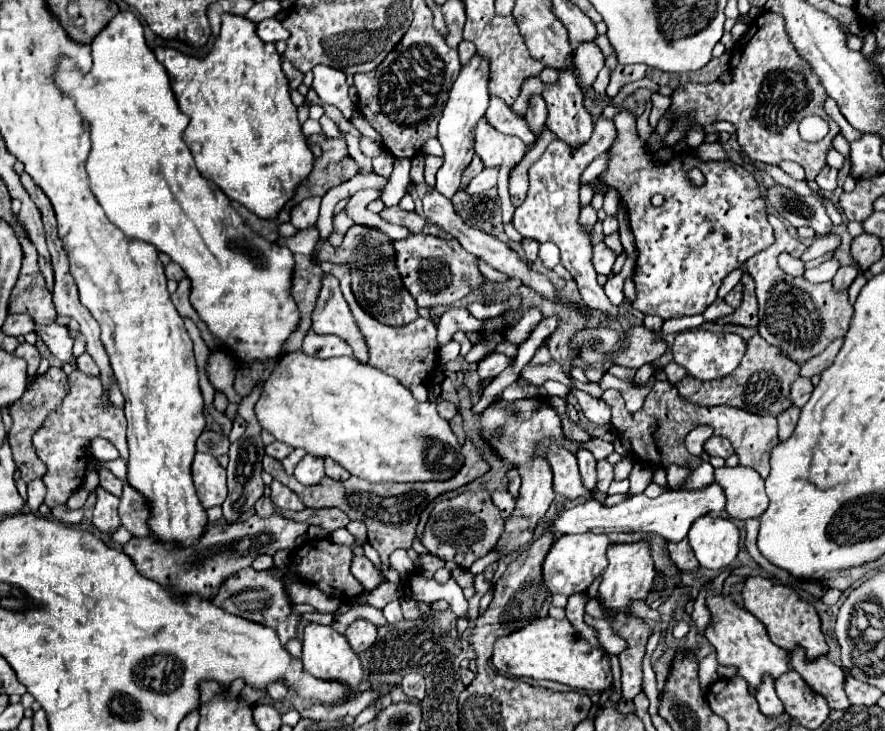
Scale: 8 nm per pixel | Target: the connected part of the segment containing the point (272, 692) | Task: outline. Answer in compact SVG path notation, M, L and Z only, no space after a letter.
M275 682L267 688L267 696L273 700L273 702L283 702L285 696L287 696L287 686L283 682Z

